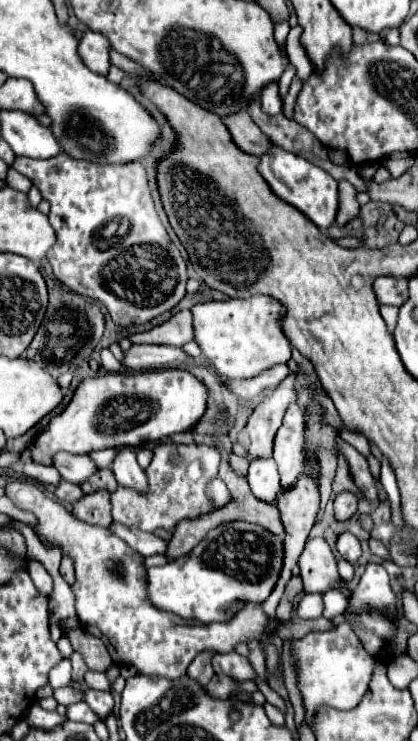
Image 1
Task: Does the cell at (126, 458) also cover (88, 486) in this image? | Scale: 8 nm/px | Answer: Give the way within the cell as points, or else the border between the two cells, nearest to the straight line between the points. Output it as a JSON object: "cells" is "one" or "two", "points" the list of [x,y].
{"cells":"two","points":[[111,467],[112,472],[114,473],[114,478],[116,479],[116,482],[119,485]]}

